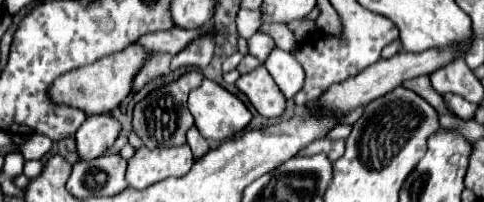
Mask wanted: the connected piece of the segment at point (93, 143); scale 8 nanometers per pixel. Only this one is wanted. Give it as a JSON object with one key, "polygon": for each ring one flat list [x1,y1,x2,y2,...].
{"polygon":[[91,114,75,134,81,160,93,160,113,146,121,132,121,124,113,114]]}

